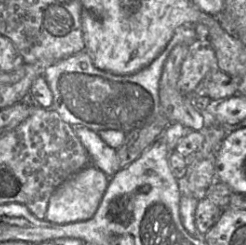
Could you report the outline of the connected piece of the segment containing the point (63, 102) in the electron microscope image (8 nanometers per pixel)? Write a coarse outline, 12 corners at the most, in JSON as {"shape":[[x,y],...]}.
{"shape":[[184,24],[149,66],[98,69],[86,51],[43,74],[72,127],[127,134],[161,114],[171,50],[208,40]]}

